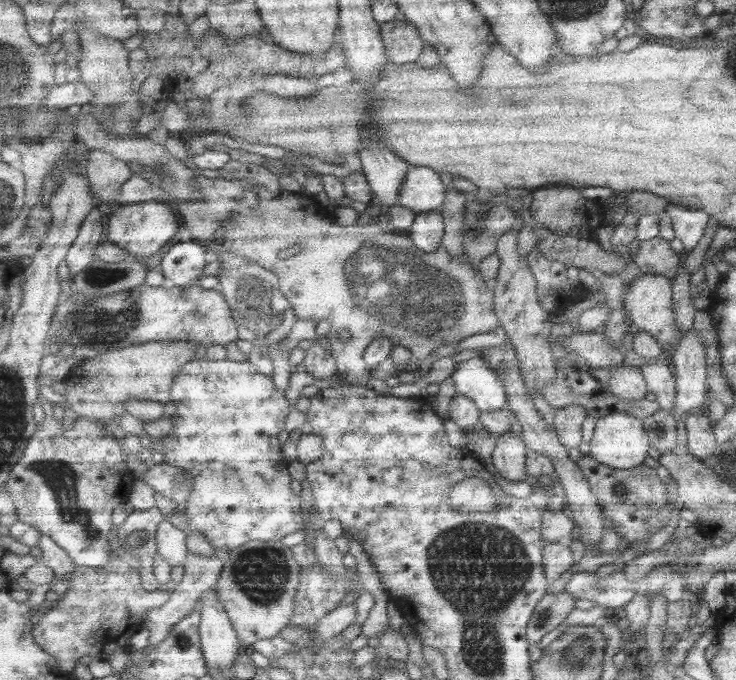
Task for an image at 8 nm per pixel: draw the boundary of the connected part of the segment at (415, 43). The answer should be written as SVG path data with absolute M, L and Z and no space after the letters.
M393 20L389 24L383 24L381 32L387 46L387 54L395 64L415 62L425 48L425 42L421 40L421 34L417 32L417 28L407 24L405 20L403 22Z

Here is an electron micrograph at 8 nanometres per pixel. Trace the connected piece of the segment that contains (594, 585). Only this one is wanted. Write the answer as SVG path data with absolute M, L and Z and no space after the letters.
M659 566L659 568L655 568L655 570L651 570L643 580L639 580L639 582L629 582L629 580L625 580L623 578L623 572L619 572L617 576L609 576L609 578L605 578L605 580L597 580L597 576L595 574L589 574L589 572L573 572L573 576L571 576L571 580L567 582L567 586L565 586L565 592L567 594L571 594L571 596L575 596L577 600L591 600L593 602L593 606L603 606L603 608L619 608L619 610L623 610L623 606L627 606L629 602L631 602L631 598L635 598L635 596L643 596L643 598L653 598L653 596L661 596L663 600L665 600L665 604L671 604L671 602L679 602L679 600L683 600L683 598L687 598L689 594L685 592L685 586L679 582L679 578L677 578L677 572L673 572L671 568L667 568L667 566Z

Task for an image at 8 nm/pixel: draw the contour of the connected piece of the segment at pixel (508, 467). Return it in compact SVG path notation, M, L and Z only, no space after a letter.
M513 432L499 436L497 448L493 452L493 462L505 480L523 482L529 476L527 458L529 458L529 448L523 436L517 436Z

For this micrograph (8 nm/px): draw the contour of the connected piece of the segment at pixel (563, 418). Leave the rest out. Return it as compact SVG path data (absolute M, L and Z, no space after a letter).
M567 406L567 408L559 408L555 412L555 420L553 426L561 436L561 442L567 448L575 448L583 442L585 438L585 420L587 420L589 412L585 406Z

